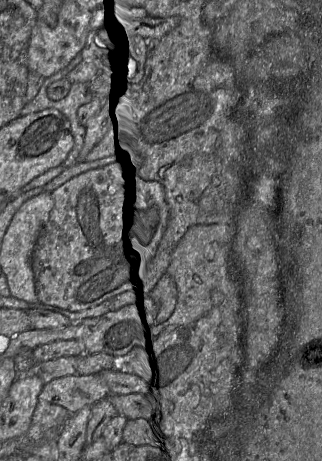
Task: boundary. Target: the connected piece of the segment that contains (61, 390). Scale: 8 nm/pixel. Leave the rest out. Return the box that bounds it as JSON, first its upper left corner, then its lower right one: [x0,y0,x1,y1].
[39,373,107,414]

